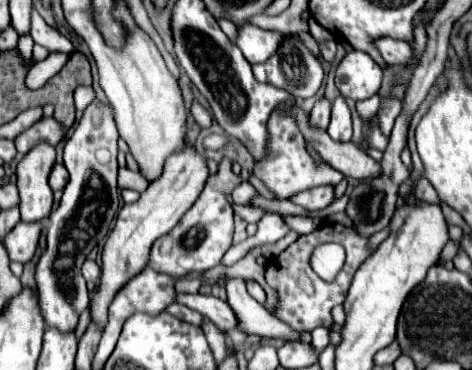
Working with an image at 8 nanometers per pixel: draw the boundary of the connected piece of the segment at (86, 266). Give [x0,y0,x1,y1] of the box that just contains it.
[82,260,102,290]

